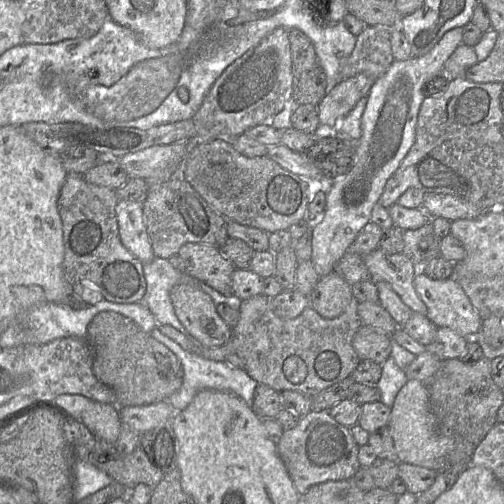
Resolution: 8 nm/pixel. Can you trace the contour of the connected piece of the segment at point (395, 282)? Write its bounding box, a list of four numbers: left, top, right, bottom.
[362,248,427,316]

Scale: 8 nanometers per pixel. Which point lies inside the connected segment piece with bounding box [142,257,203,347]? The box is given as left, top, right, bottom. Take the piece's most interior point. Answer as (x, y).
(161, 275)

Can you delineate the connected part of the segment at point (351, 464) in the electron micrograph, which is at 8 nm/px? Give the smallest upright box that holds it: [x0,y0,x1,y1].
[277,410,360,494]

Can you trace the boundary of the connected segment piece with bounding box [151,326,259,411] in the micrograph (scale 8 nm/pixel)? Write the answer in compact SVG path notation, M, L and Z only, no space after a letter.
M158 326L151 332L151 336L172 351L182 364L184 370L183 384L177 392L167 399L176 411L185 409L193 400L194 396L204 389L216 389L232 392L242 398L251 407L254 391L259 383L249 376L244 369L229 365L225 363L225 361L206 359L197 353L184 350L175 341L165 336L159 330Z

